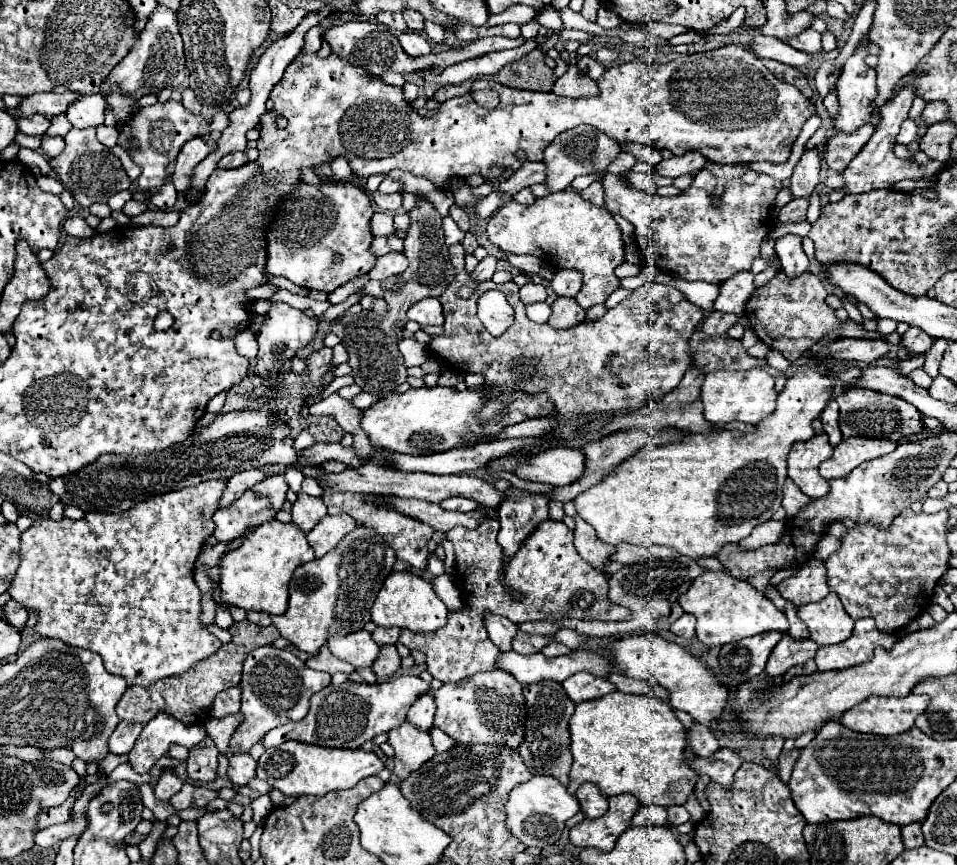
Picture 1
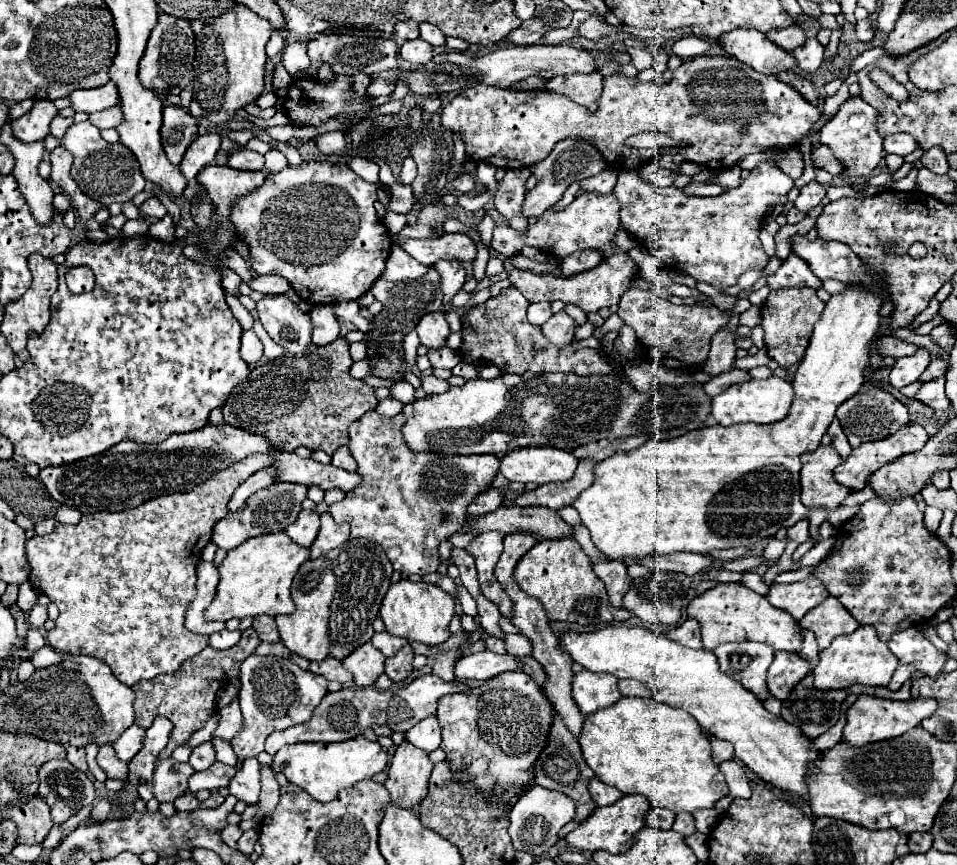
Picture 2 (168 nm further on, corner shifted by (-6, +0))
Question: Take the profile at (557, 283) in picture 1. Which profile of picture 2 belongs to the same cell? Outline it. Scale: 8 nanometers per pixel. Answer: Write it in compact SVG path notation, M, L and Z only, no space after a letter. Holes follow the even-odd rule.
M577 251L569 257L565 257L561 261L561 275L573 275L573 273L581 273L581 271L587 271L587 269L593 269L597 267L597 263L601 263L603 255L601 251Z

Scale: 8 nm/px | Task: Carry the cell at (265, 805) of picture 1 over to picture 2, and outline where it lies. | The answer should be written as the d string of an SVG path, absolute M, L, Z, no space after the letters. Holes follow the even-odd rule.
M247 757L243 761L243 769L231 779L229 791L231 795L237 795L239 801L257 803L259 799L259 761L255 757Z

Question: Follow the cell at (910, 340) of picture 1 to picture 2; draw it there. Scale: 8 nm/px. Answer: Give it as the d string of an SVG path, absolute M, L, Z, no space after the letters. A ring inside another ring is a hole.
M919 347L917 355L901 357L895 361L895 365L891 367L891 373L889 373L889 385L893 385L895 389L901 389L901 387L917 381L927 365L929 365L929 351Z

